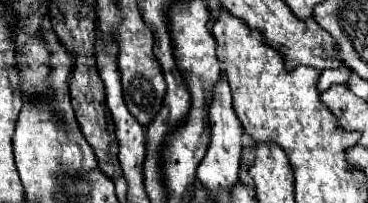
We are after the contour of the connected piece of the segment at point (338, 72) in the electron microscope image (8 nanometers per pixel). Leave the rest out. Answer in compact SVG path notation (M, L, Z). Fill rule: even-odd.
M345 66L323 70L323 72L321 72L321 78L319 78L319 84L317 84L319 92L325 92L325 90L327 90L331 84L335 84L335 82L347 82L347 80L349 80L349 74L351 74L351 72L349 72Z

